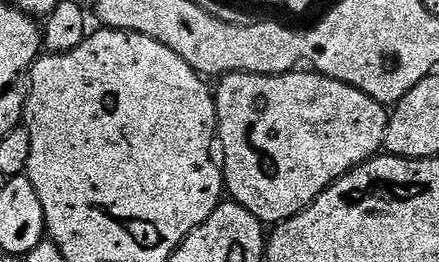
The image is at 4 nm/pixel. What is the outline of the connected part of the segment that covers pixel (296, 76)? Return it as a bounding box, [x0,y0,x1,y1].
[214,69,389,225]

